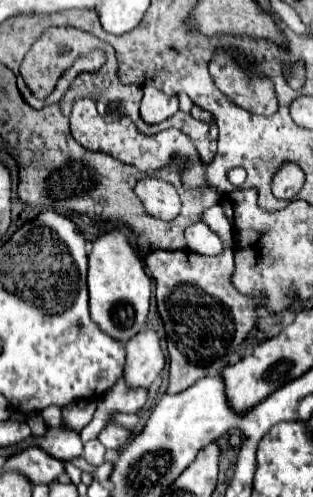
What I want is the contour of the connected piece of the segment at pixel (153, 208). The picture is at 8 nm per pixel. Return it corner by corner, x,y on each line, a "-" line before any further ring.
145,176
137,182
135,194
143,202
145,212
153,218
173,220
181,210
181,202
175,186
171,186
165,180

